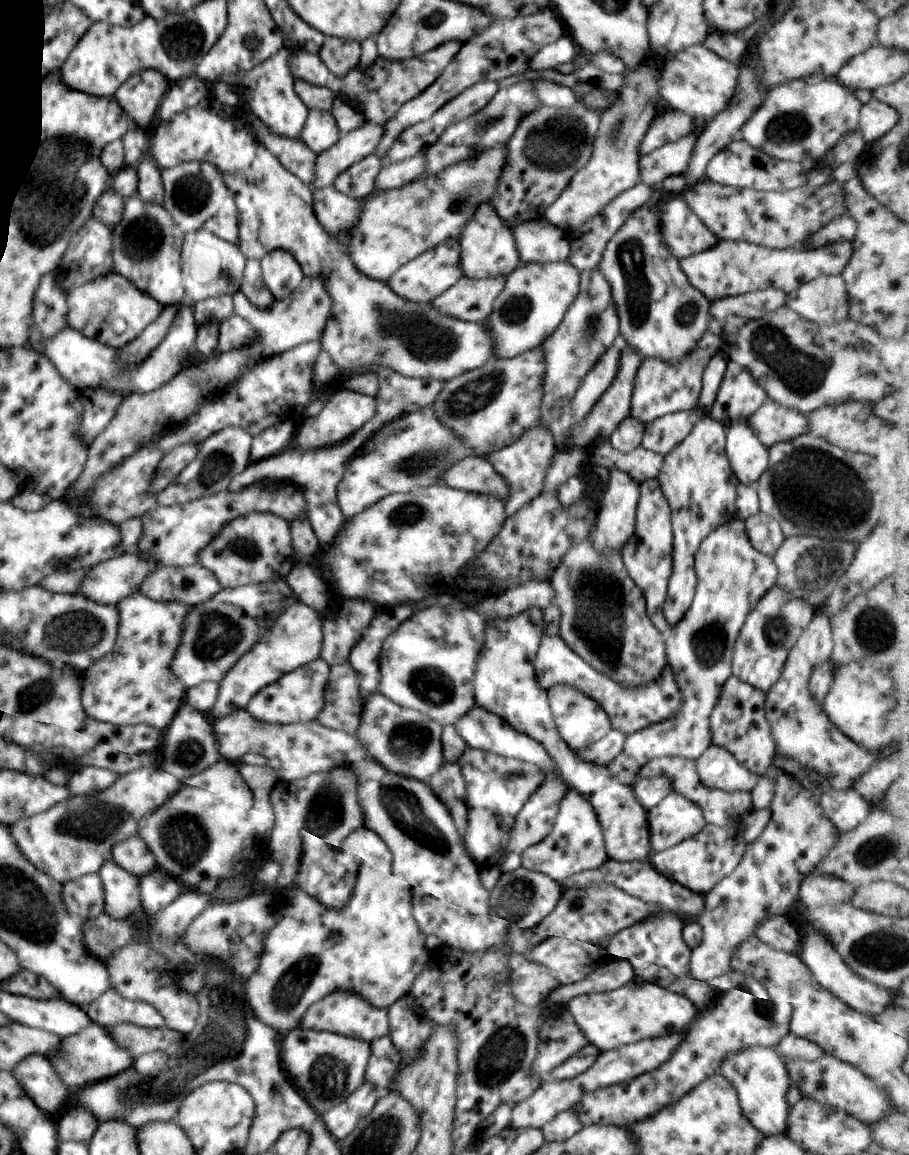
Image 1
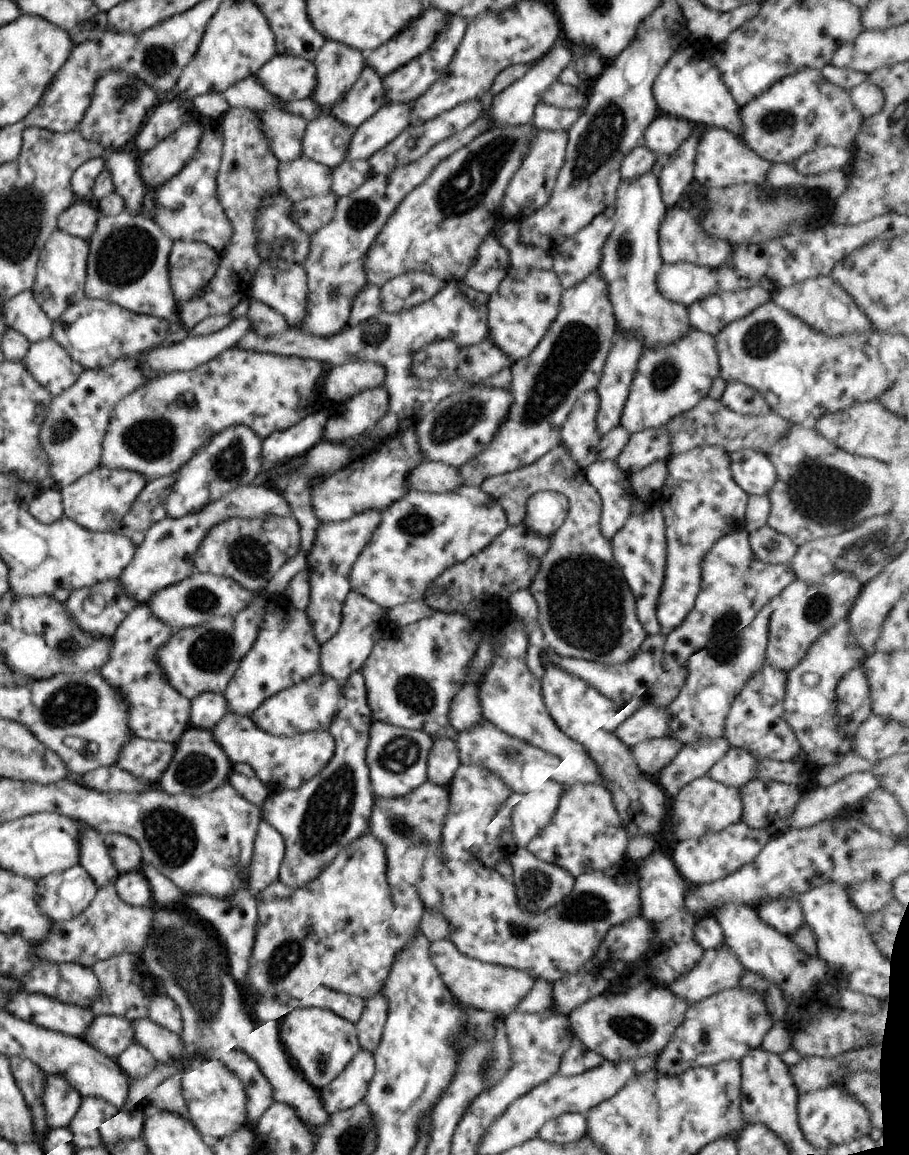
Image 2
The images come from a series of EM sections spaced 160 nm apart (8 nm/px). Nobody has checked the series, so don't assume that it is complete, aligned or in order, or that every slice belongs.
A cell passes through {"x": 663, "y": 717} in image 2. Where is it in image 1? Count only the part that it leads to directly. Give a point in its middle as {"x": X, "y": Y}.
{"x": 602, "y": 752}

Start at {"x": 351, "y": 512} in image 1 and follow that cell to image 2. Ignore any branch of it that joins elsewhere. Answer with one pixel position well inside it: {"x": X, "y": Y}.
{"x": 379, "y": 480}

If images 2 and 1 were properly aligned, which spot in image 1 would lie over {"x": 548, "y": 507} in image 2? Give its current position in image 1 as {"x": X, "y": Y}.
{"x": 557, "y": 492}

